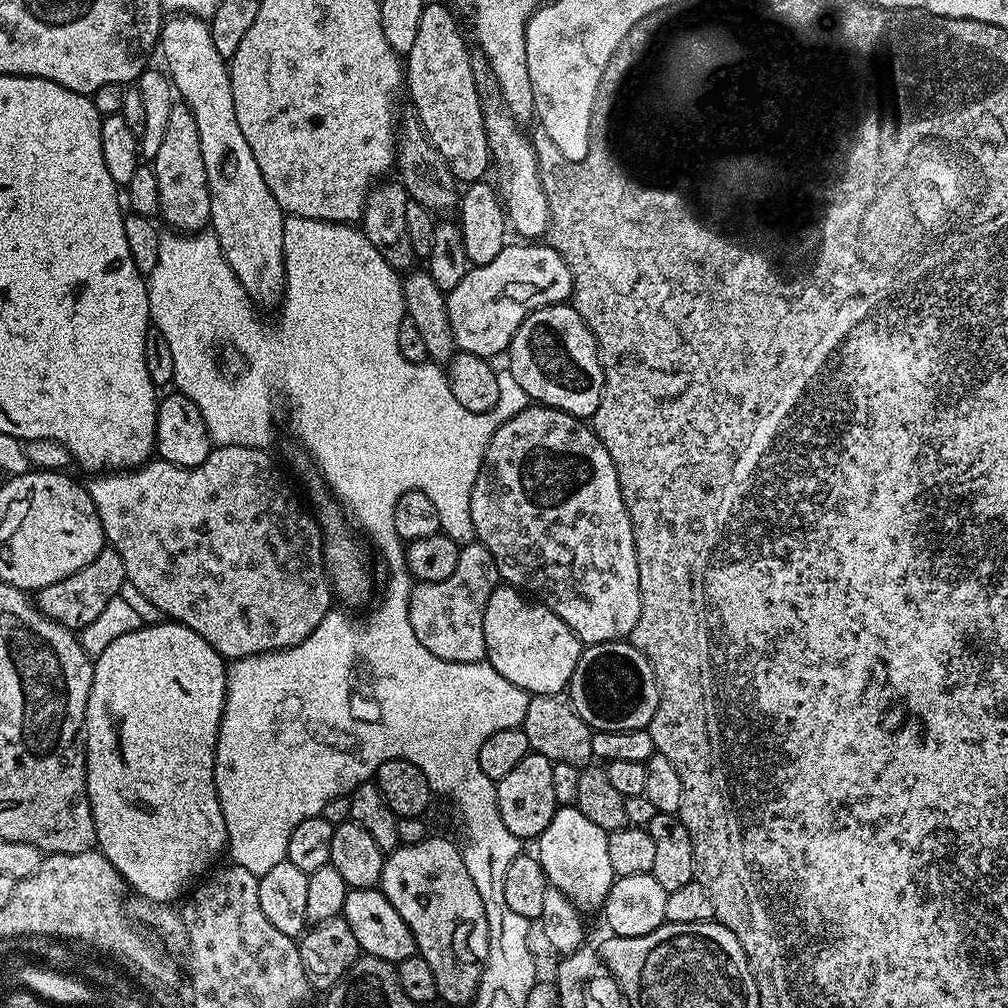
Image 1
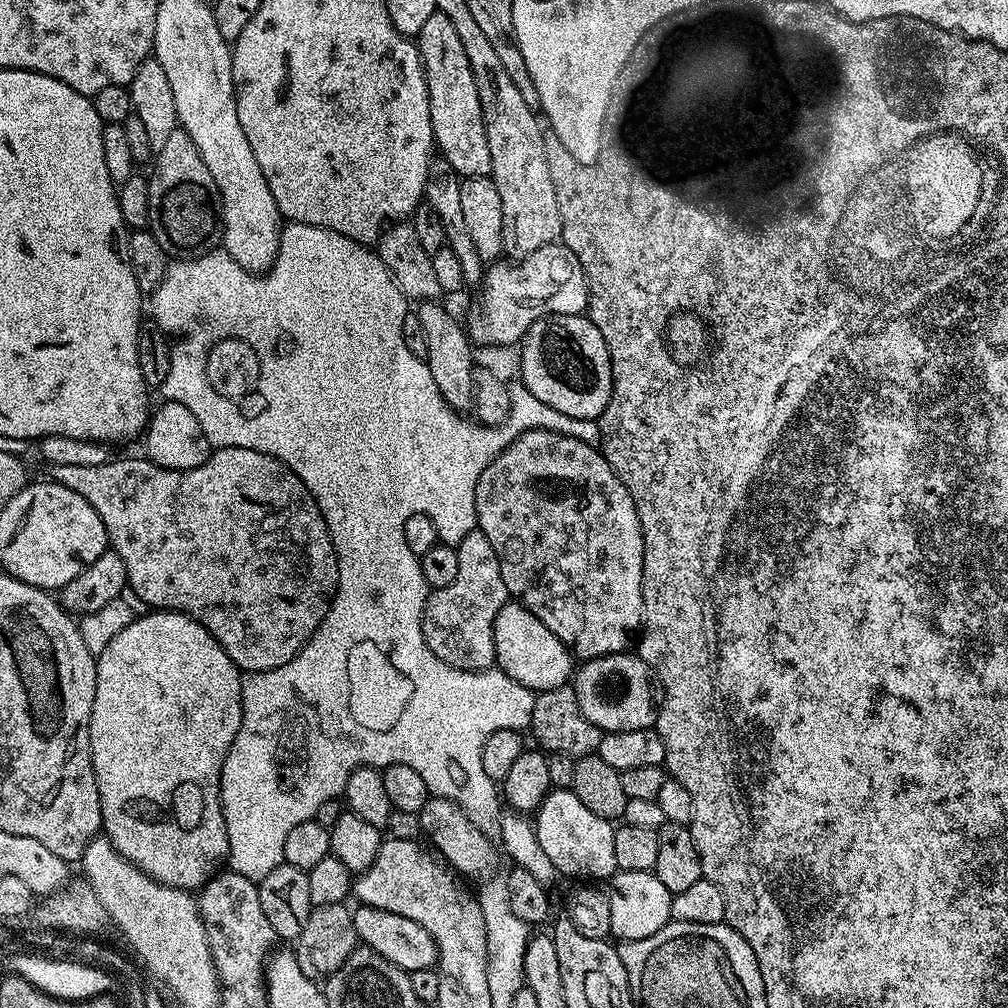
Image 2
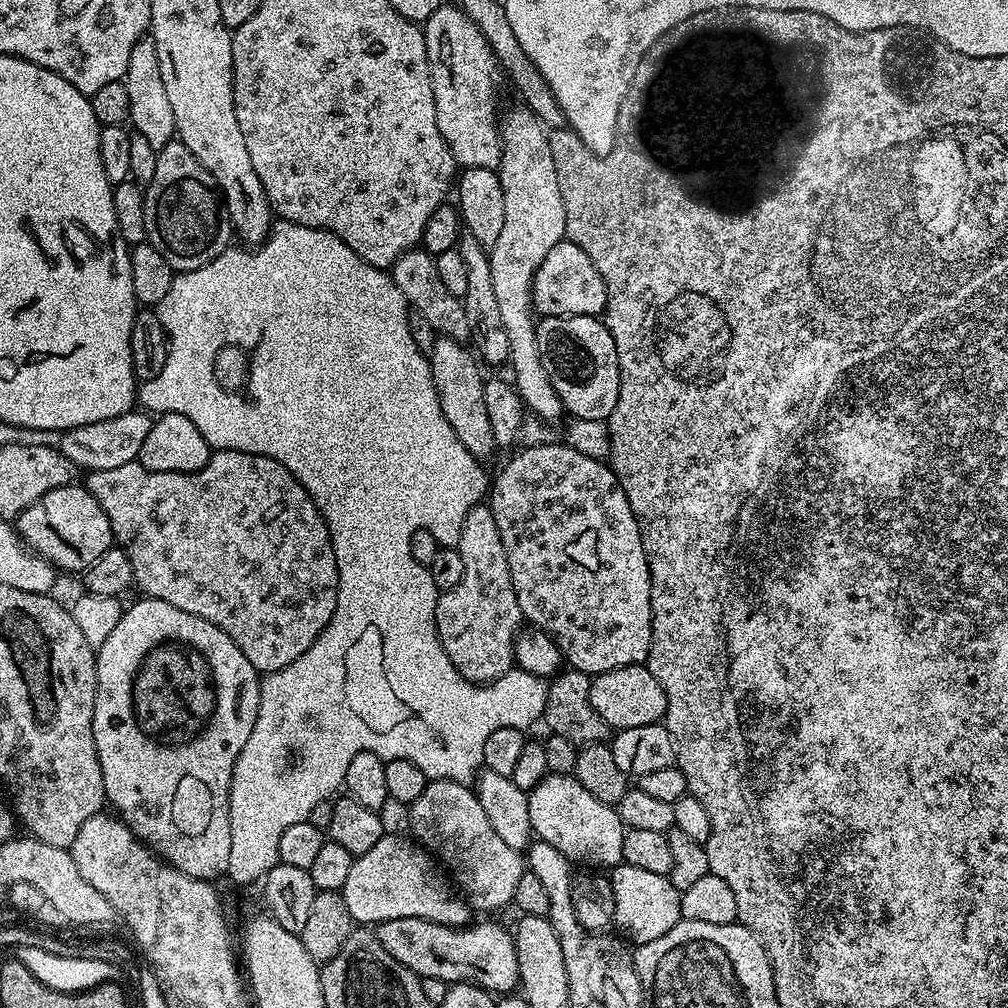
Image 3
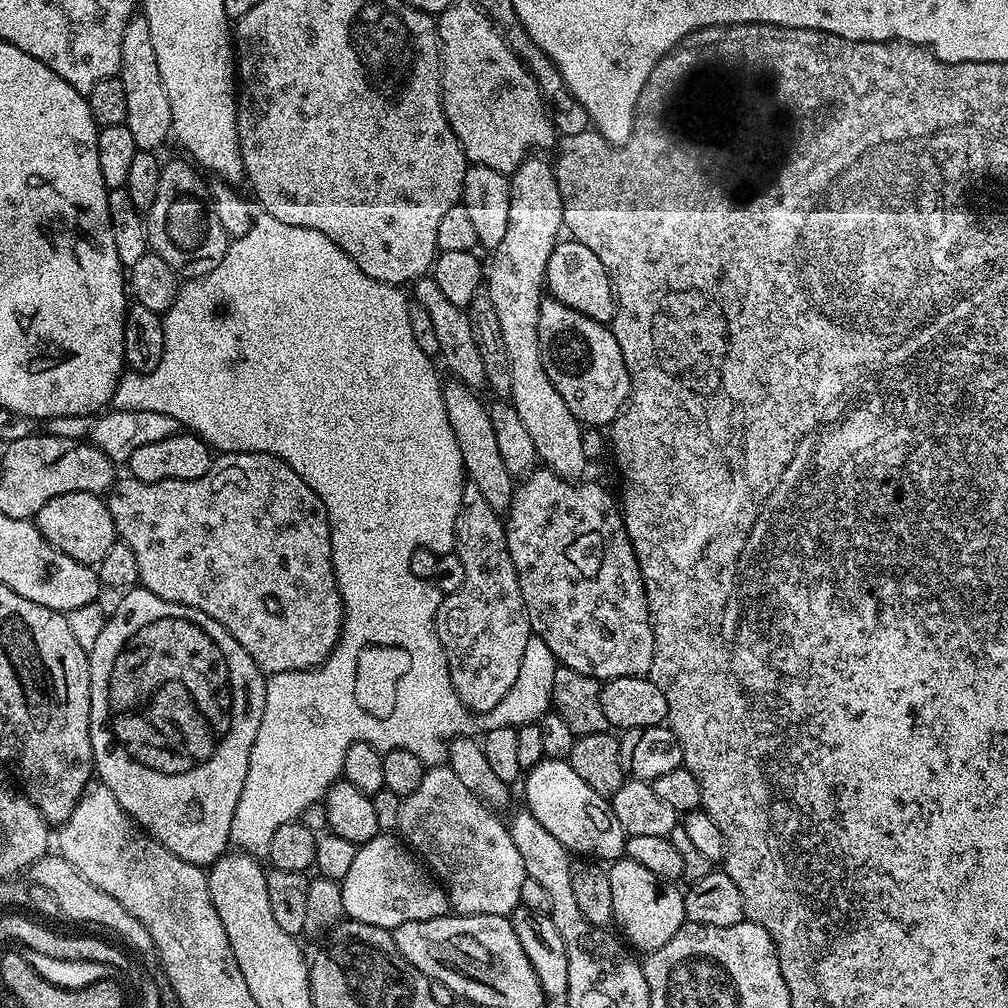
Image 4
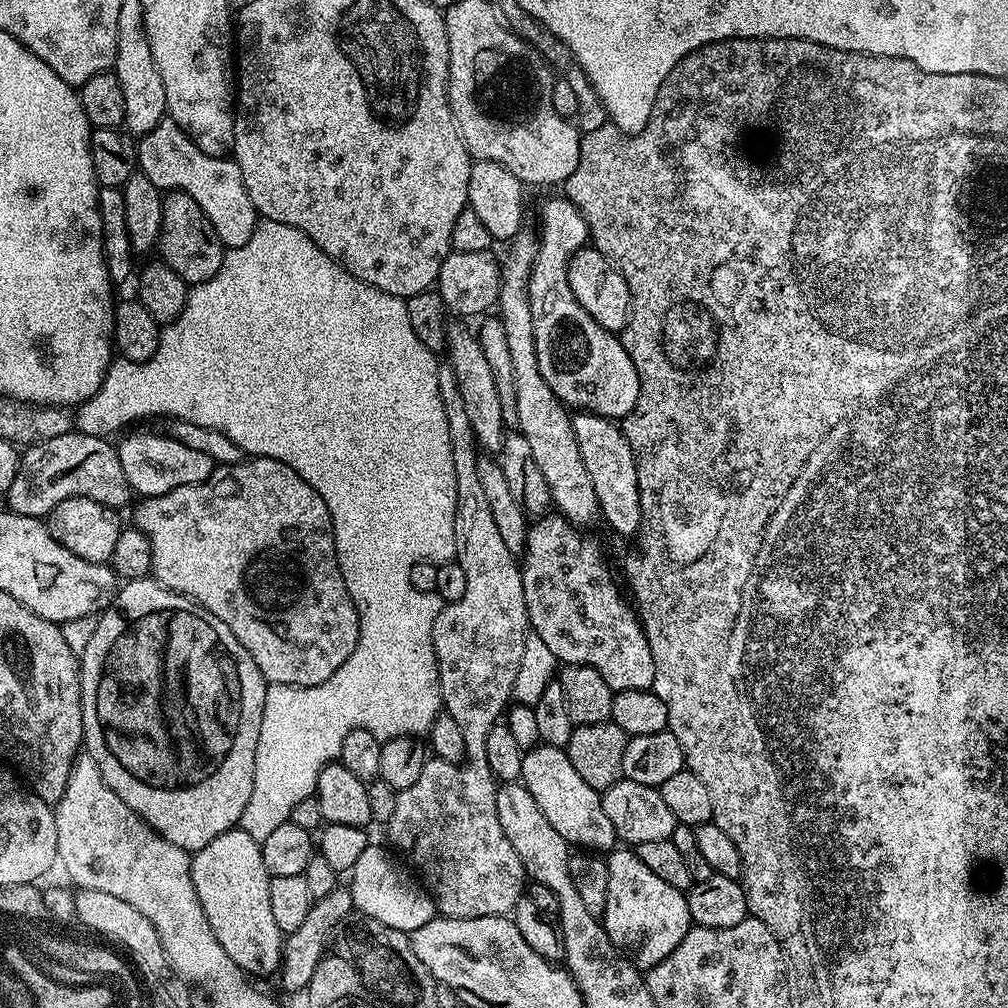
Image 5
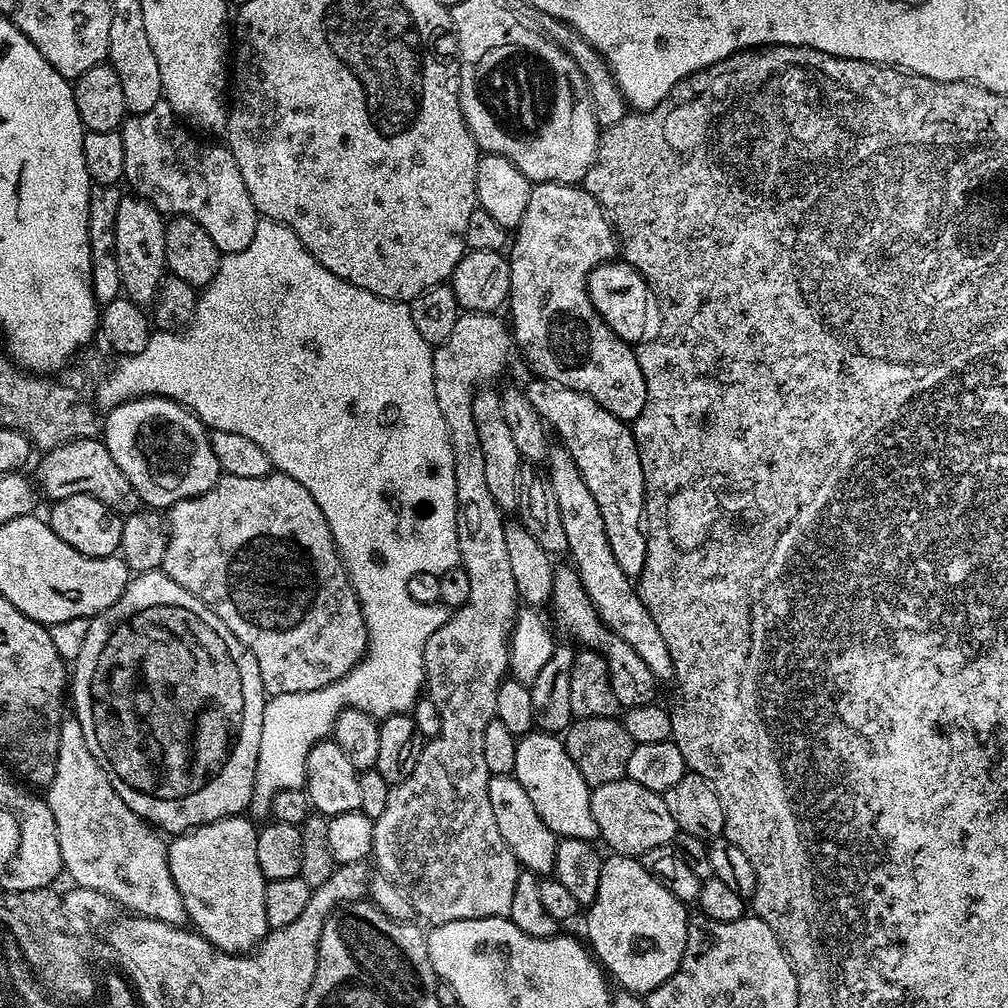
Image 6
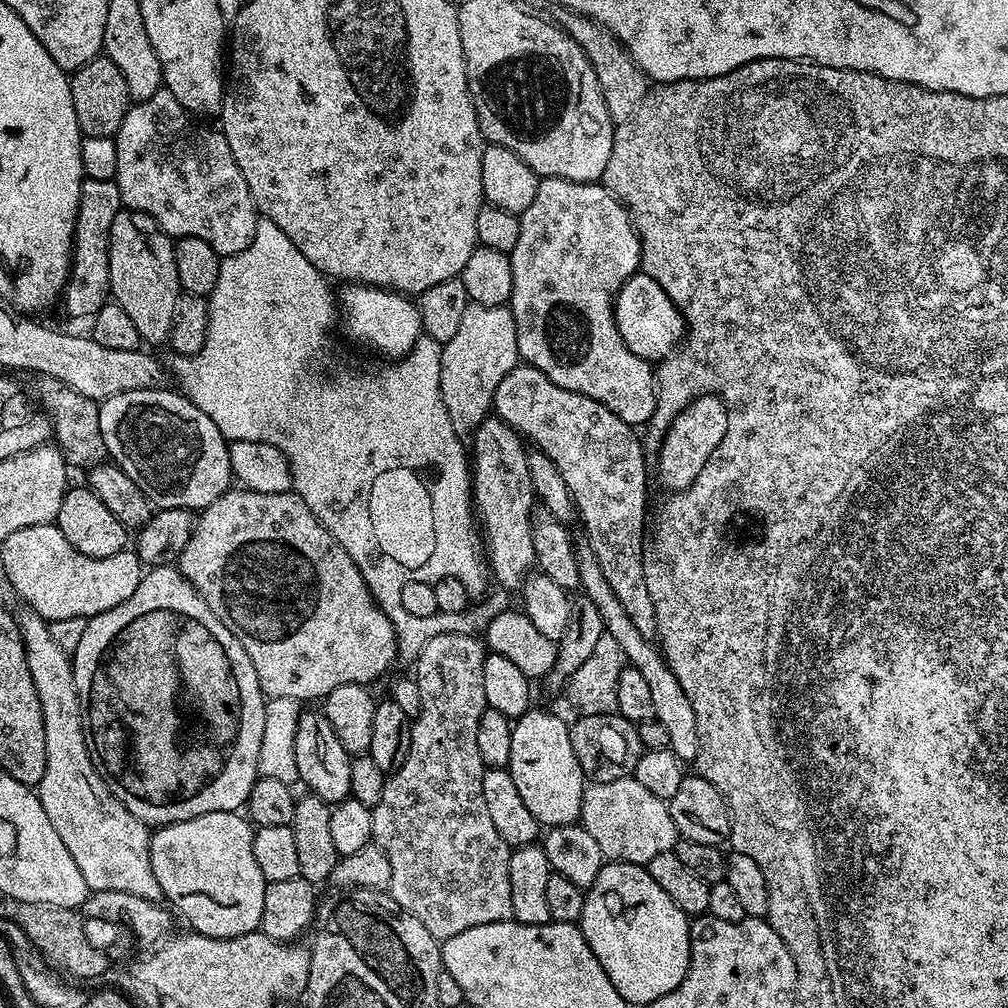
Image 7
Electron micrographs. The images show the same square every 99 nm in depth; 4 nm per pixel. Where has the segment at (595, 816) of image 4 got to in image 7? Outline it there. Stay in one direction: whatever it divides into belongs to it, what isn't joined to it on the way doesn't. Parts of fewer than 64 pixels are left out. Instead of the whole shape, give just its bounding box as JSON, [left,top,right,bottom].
[508,710,586,826]

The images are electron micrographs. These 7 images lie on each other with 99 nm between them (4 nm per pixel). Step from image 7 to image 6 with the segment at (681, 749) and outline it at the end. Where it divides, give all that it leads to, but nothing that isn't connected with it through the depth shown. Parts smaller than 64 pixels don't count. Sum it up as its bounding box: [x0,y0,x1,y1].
[546,447,674,681]

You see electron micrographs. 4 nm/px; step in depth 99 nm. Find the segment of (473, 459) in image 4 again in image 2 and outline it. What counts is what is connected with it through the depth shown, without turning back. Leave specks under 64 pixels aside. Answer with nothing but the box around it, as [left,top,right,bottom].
[414,302,474,414]

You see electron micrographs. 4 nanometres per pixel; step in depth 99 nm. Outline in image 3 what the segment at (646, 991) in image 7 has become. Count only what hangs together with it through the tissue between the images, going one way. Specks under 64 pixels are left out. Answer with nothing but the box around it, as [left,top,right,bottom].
[610,862,681,946]

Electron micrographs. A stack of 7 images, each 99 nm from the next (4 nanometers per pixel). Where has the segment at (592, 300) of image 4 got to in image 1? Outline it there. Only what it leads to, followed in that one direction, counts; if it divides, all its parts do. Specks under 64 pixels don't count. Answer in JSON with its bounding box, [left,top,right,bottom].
[447,243,571,358]

